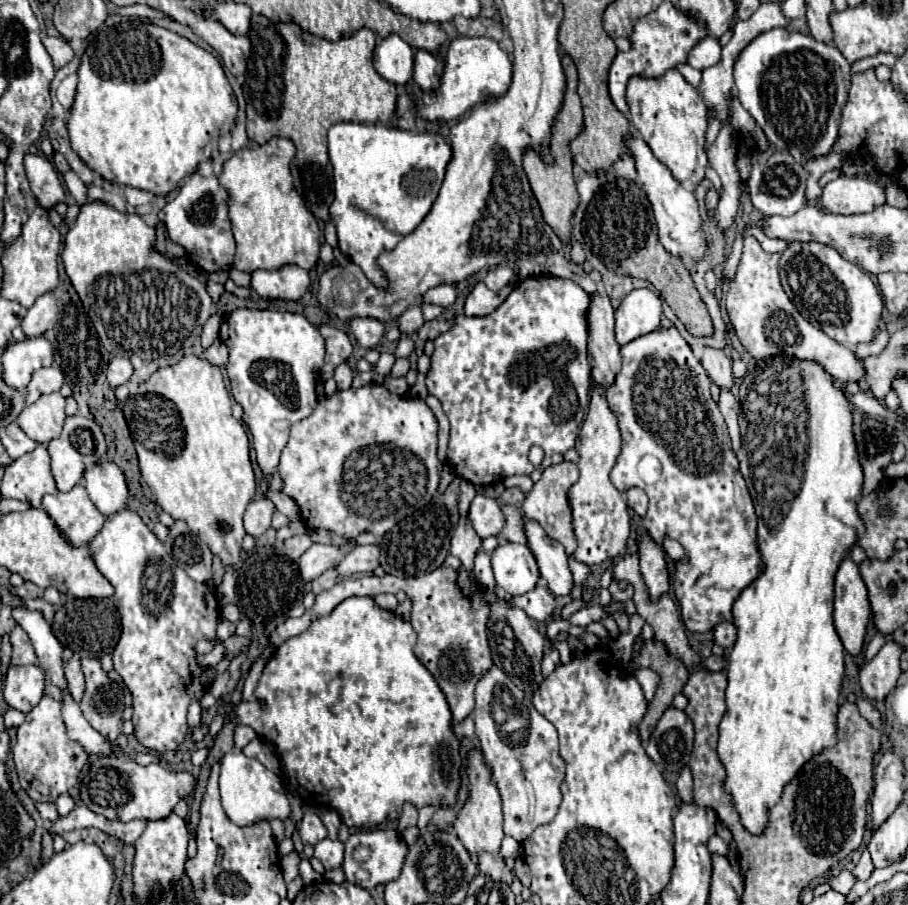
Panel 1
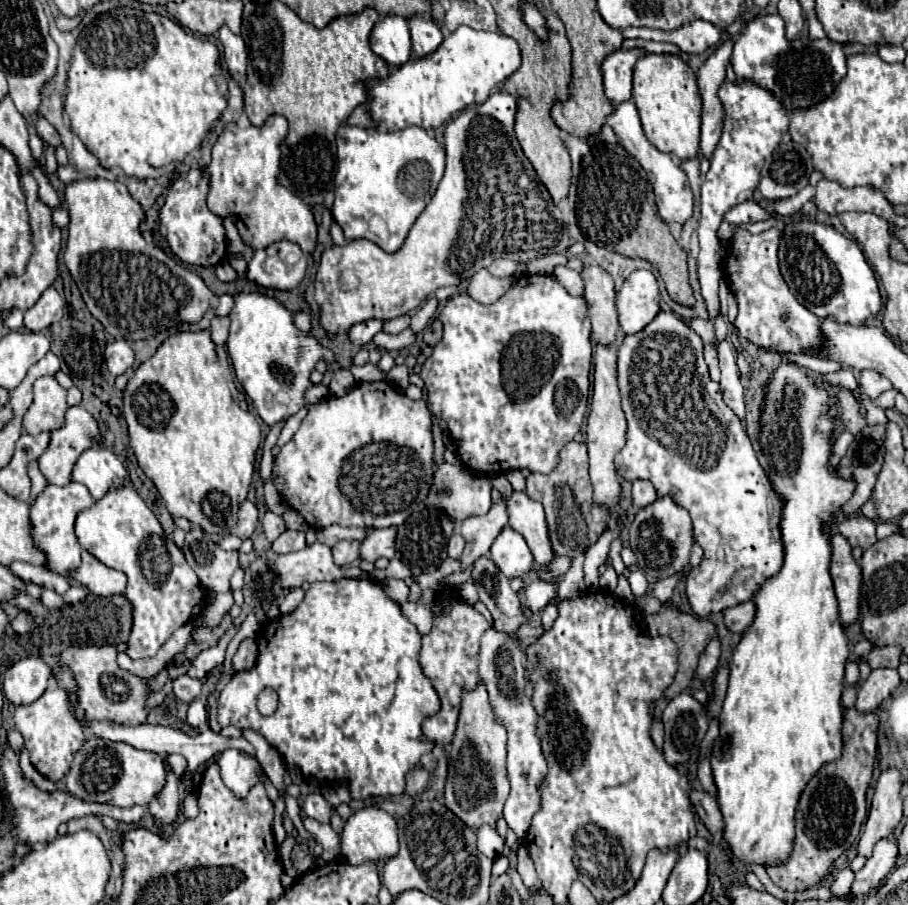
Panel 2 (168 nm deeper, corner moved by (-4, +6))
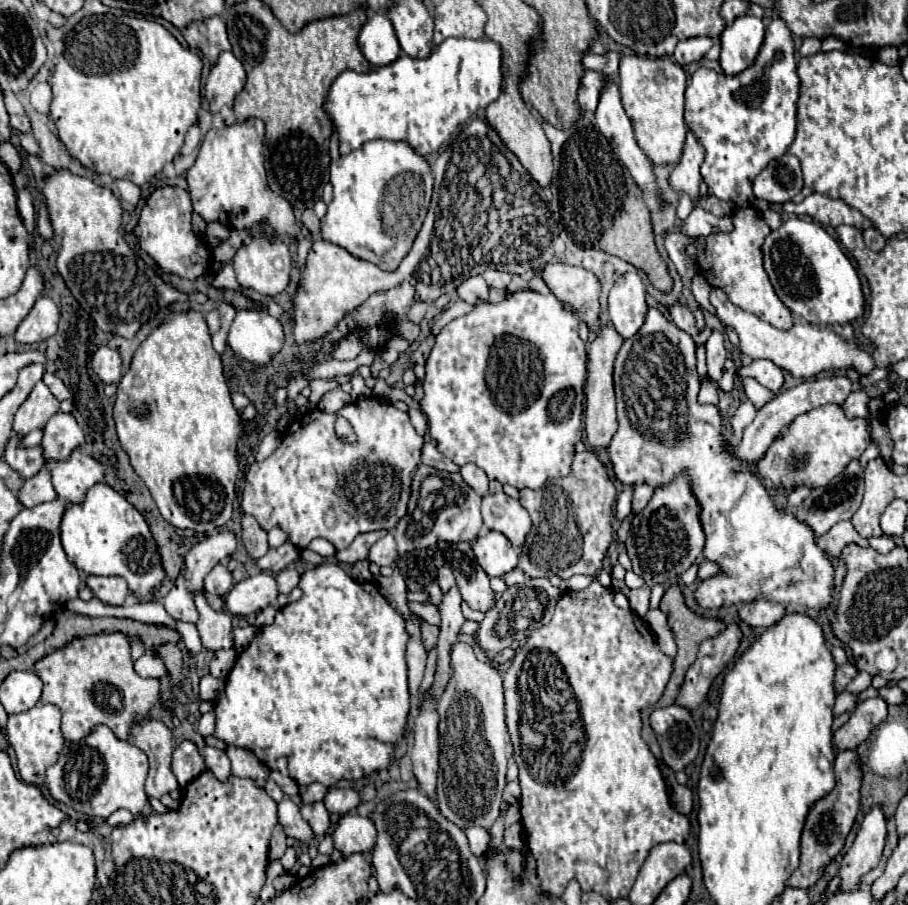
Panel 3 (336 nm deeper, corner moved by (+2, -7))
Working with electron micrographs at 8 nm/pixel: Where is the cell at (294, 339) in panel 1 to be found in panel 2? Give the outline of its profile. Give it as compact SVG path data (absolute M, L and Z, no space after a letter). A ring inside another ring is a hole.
M250 292L250 294L236 294L236 306L230 312L230 336L228 336L228 354L232 358L234 364L234 372L238 382L242 384L244 392L250 396L250 400L254 402L260 418L268 424L274 426L276 422L296 414L304 404L304 392L312 386L310 382L310 372L314 370L318 360L334 361L334 354L328 348L324 348L322 344L318 344L310 334L300 332L294 322L292 322L292 314L274 298L268 298L264 294L258 292Z

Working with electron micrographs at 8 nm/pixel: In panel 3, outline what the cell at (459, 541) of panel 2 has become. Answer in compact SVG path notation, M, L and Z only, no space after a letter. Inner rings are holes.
M440 567L438 569L438 583L440 583L442 591L448 591L454 585L454 573L452 573L452 569Z

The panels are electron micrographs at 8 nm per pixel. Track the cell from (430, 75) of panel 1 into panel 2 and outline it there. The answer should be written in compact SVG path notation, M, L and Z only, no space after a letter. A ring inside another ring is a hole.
M412 14L408 18L408 28L412 34L412 56L414 58L422 58L434 52L444 40L440 26L430 16Z

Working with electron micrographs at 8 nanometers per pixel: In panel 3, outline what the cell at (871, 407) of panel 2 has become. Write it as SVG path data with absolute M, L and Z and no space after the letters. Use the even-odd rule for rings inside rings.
M826 375L826 377L816 377L812 381L802 381L792 389L786 389L782 393L778 393L772 401L768 401L762 409L756 411L754 421L744 429L742 433L742 443L736 449L736 457L744 463L750 465L752 461L764 457L764 453L768 451L768 447L772 445L772 441L780 435L782 427L790 425L798 415L812 411L814 407L826 405L826 403L836 403L842 405L846 401L846 397L852 393L852 383L848 377L844 375Z

